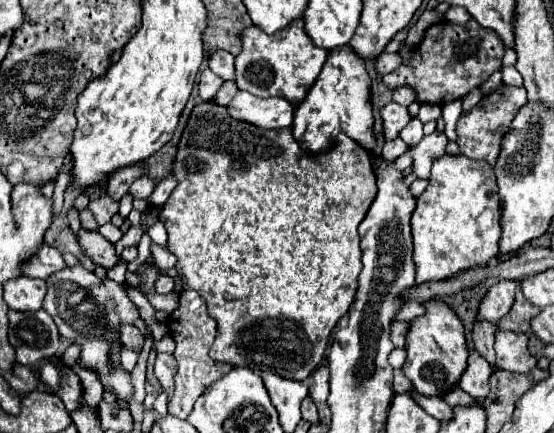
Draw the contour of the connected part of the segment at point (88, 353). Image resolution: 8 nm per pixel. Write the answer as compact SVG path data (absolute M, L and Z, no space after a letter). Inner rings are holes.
M67 266L61 272L53 274L49 280L49 292L45 296L45 310L53 316L59 334L73 344L81 346L81 366L97 372L105 390L111 390L117 396L117 402L125 402L129 406L133 398L131 372L123 368L123 364L111 362L111 348L121 348L121 324L133 324L141 320L139 308L131 302L125 284L117 284L109 278L101 280L95 272L89 272L83 266ZM75 292L85 294L79 302L75 302Z

